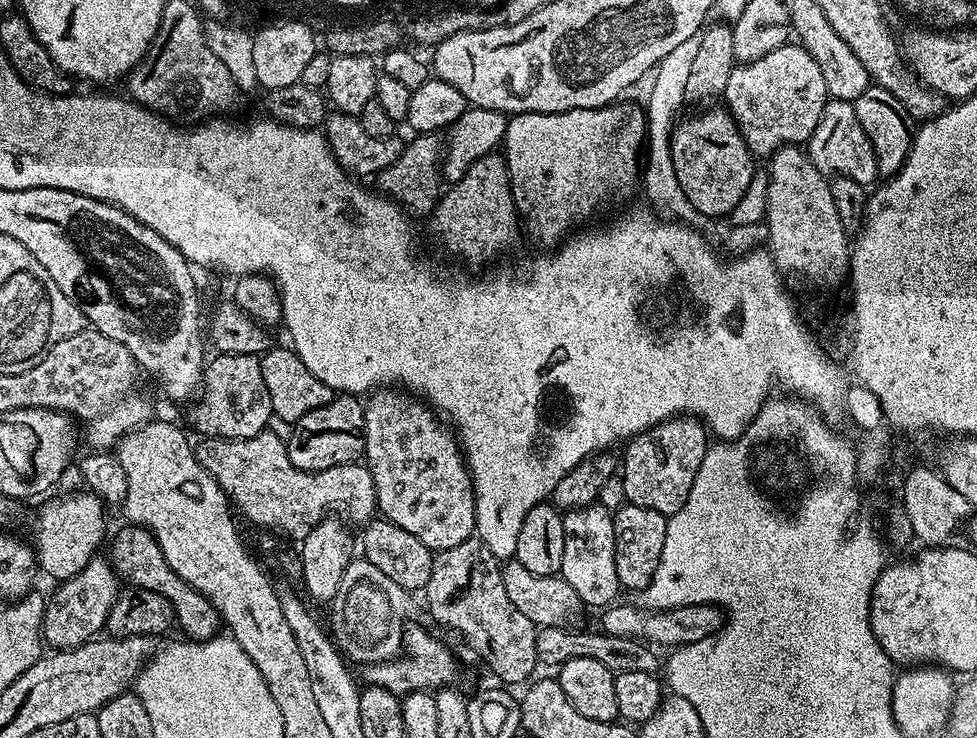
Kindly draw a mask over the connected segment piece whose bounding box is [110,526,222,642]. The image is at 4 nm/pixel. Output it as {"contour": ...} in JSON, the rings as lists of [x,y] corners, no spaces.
{"contour":[[[124,526],[124,529],[112,540],[110,563],[116,569],[117,577],[131,587],[154,590],[154,594],[162,594],[162,598],[166,598],[166,602],[170,602],[175,623],[178,628],[180,624],[181,630],[188,635],[185,637],[189,641],[210,640],[217,635],[222,624],[219,612],[202,593],[194,591],[186,581],[178,578],[178,574],[174,574],[174,570],[170,570],[158,542],[150,532],[144,528]]]}

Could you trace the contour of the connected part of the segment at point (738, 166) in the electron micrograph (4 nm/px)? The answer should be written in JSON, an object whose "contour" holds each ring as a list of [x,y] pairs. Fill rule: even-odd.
{"contour":[[[708,106],[697,116],[689,120],[681,119],[672,130],[672,161],[674,162],[674,174],[678,174],[678,186],[682,186],[684,200],[692,203],[704,216],[731,217],[734,206],[742,202],[742,194],[746,194],[746,186],[750,186],[754,169],[754,157],[746,146],[734,118],[723,107]]]}

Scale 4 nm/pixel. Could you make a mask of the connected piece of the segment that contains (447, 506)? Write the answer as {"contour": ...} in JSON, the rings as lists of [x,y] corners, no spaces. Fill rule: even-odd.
{"contour":[[[392,386],[373,391],[364,404],[362,460],[370,470],[370,478],[374,478],[376,506],[383,519],[414,534],[414,538],[431,548],[433,553],[445,552],[473,539],[476,530],[476,495],[472,489],[472,475],[468,473],[455,431],[443,419],[438,418],[427,403]]]}

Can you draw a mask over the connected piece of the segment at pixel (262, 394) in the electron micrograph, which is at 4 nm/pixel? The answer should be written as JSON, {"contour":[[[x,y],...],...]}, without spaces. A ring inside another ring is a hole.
{"contour":[[[216,354],[213,357],[213,360],[211,357],[207,361],[204,369],[202,391],[191,405],[193,426],[208,438],[254,438],[267,429],[268,419],[273,416],[270,394],[266,391],[266,381],[262,379],[260,356]]]}

